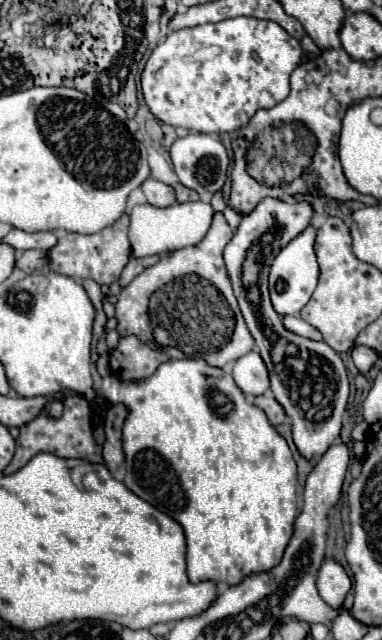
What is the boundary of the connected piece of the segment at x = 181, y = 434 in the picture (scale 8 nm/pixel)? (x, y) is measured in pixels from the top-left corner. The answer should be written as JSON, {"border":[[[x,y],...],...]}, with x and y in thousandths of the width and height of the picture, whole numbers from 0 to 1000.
{"border":[[[471,563],[471,566],[419,569],[414,578],[393,591],[361,594],[361,597],[325,597],[298,588],[264,589],[246,572],[238,584],[246,605],[254,613],[262,613],[267,622],[277,622],[293,631],[319,628],[340,641],[330,663],[325,663],[325,678],[319,678],[325,706],[330,706],[325,756],[356,775],[366,775],[403,794],[424,797],[429,803],[450,806],[482,825],[487,853],[492,853],[487,881],[492,881],[497,909],[518,913],[518,909],[550,906],[550,909],[586,909],[597,916],[618,916],[618,913],[628,913],[628,906],[639,906],[639,900],[654,900],[660,894],[707,894],[723,881],[733,881],[733,869],[743,869],[743,856],[754,853],[754,844],[764,841],[764,825],[770,825],[770,813],[775,813],[775,722],[764,716],[764,706],[759,706],[749,688],[712,669],[712,663],[702,659],[696,647],[681,638],[644,628],[639,616],[613,600],[607,588],[576,575],[550,575],[534,563]]]}

